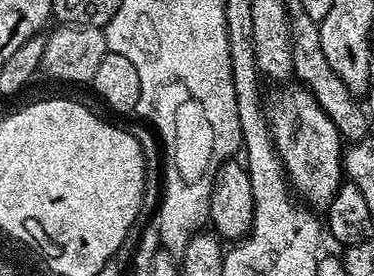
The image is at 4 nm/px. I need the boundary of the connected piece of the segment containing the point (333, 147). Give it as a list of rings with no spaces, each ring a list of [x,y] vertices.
[[[288,86],[277,87],[280,88],[277,92],[272,92],[269,96],[267,93],[266,96],[266,111],[268,114],[268,125],[272,127],[272,141],[278,150],[281,162],[284,164],[284,171],[288,174],[288,182],[294,189],[295,195],[299,197],[305,205],[317,206],[316,204],[320,204],[320,206],[326,206],[334,198],[334,194],[340,189],[342,183],[342,147],[340,148],[340,144],[342,145],[342,137],[340,131],[336,126],[334,126],[334,122],[330,122],[330,118],[326,114],[326,110],[322,110],[322,106],[318,106],[318,102],[307,88],[303,86],[295,86],[296,88],[284,87]]]

